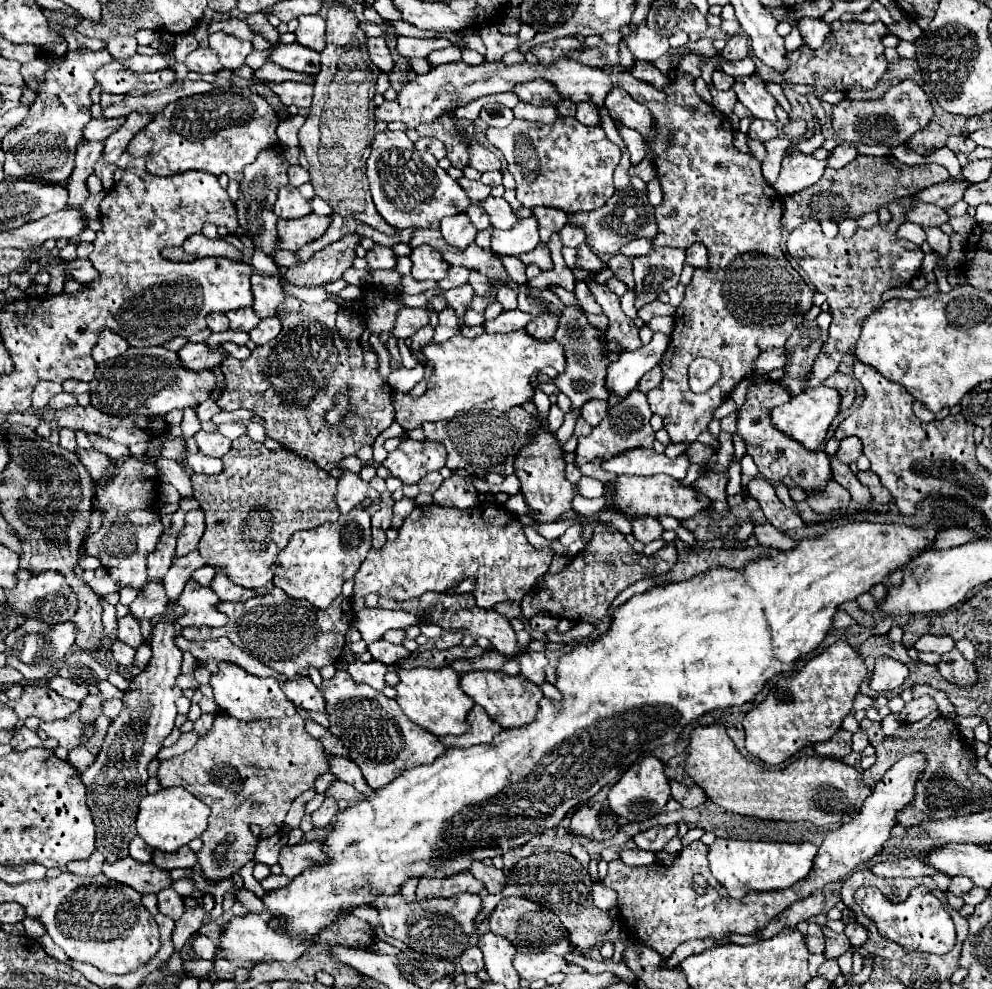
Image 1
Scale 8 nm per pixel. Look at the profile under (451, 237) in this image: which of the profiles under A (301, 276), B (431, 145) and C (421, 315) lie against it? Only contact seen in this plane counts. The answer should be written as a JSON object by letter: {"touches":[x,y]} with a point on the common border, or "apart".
{"A":"apart","B":"apart","C":"apart"}

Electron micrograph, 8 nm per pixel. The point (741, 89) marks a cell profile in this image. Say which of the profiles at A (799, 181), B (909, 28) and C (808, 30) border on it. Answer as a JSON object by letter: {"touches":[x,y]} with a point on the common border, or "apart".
{"A":"apart","B":"apart","C":"apart"}

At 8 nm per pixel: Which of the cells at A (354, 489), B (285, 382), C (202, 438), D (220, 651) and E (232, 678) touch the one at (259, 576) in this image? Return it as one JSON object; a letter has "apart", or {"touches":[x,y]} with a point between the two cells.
{"A":{"touches":[335,499]},"B":{"touches":[309,460]},"C":{"touches":[228,450]},"D":"apart","E":"apart"}

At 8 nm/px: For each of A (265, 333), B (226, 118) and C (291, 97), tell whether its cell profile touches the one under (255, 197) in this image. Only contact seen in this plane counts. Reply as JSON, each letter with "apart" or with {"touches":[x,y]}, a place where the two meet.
{"A":"apart","B":{"touches":[254,160]},"C":"apart"}

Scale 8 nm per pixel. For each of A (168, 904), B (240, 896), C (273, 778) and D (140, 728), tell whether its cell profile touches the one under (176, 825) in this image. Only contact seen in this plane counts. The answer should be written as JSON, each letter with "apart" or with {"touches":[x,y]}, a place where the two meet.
{"A":"apart","B":"apart","C":{"touches":[197,798]},"D":{"touches":[137,813]}}

